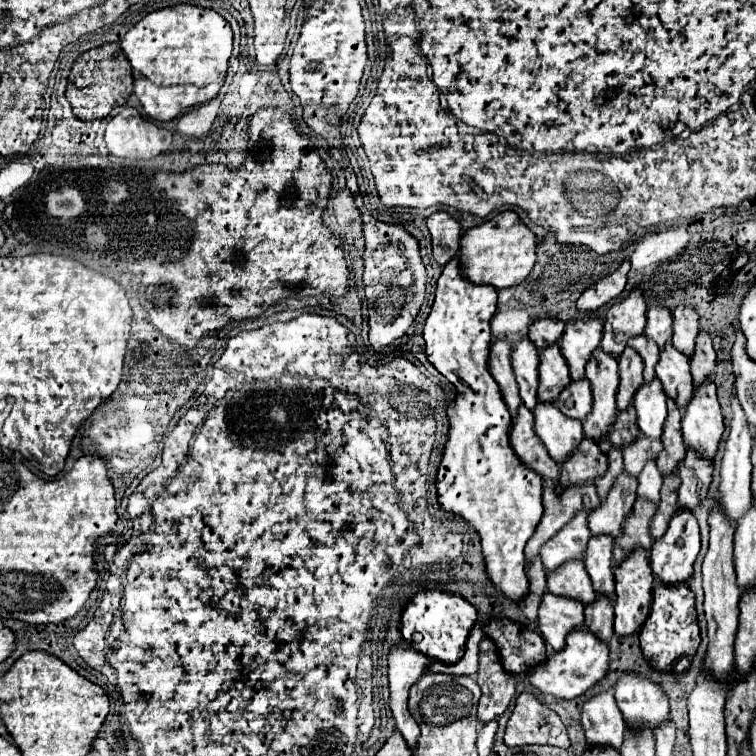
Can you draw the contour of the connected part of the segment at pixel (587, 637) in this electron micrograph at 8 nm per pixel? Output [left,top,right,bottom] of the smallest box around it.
[528,628,608,698]

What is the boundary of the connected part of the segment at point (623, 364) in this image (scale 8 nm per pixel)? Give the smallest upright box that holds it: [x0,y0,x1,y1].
[616,346,644,410]

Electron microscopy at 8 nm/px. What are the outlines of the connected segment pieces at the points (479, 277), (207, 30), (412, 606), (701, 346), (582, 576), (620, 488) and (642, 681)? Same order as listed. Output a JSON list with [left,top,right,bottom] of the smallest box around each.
[[460,212,536,288],[120,4,232,122],[400,590,478,664],[690,332,716,386],[546,560,596,604],[588,472,636,536],[614,672,668,730]]

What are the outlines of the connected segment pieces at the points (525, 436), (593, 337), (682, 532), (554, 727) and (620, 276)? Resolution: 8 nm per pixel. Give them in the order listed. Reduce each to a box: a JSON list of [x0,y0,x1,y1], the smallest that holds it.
[[510,404,560,480],[560,318,602,378],[650,508,700,584],[504,692,570,748],[576,260,630,312]]

